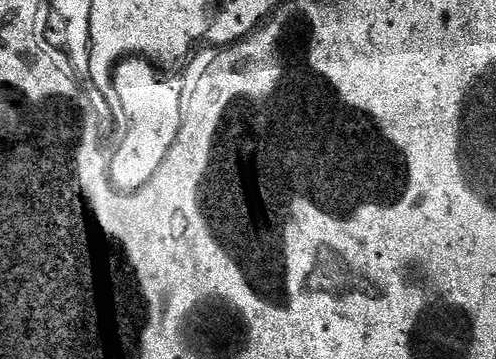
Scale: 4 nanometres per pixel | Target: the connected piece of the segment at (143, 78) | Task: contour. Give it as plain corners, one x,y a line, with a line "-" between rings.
134,55
125,58
113,70
111,84
119,95
119,103
123,103
120,116
126,125
108,166
114,189
122,193
142,189
153,178
155,171
165,164
167,151
173,149
181,130
181,85
164,77
156,68
152,60

